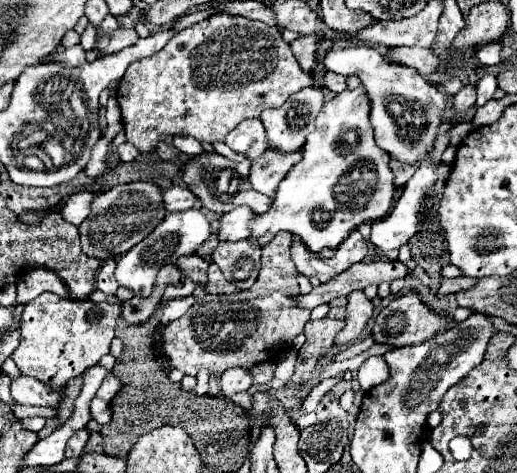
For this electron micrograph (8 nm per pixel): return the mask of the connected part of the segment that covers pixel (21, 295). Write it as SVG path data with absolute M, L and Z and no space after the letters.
M31 269L27 275L21 277L19 285L17 285L17 303L29 303L33 301L33 297L41 295L43 291L53 291L59 297L69 297L67 287L61 283L61 279L49 271L49 269Z

